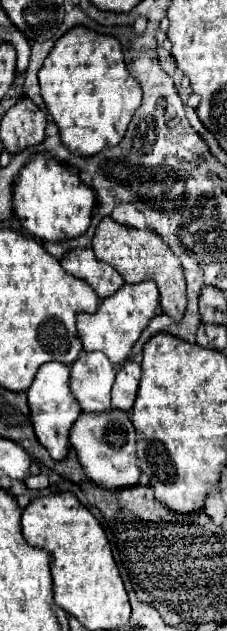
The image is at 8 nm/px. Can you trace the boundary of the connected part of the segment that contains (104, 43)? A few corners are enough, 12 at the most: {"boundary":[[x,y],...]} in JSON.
{"boundary":[[74,26],[38,72],[64,146],[122,140],[142,104],[120,40]]}

